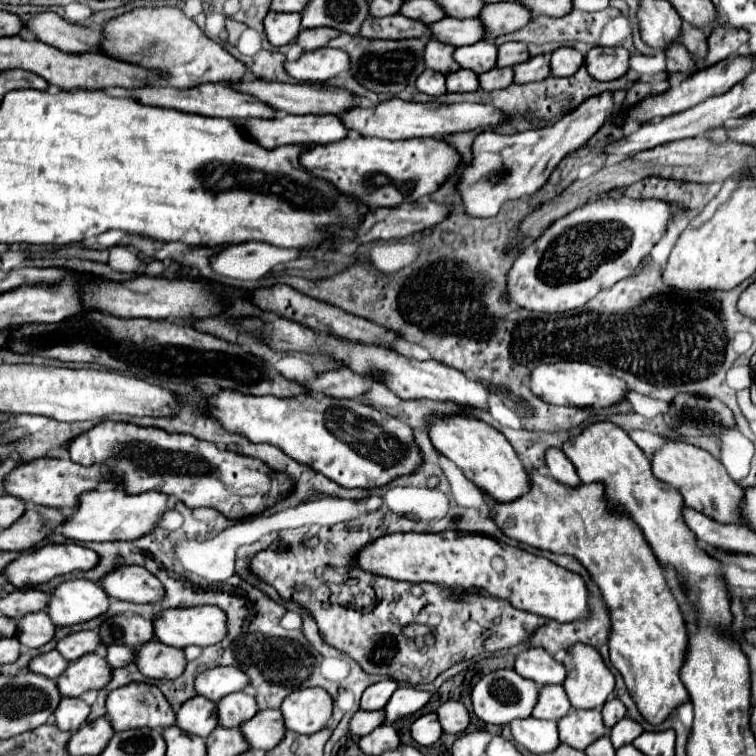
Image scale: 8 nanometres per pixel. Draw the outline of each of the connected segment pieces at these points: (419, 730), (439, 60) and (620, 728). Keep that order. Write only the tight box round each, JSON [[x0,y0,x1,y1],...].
[[412,712,442,746],[424,40,460,74],[610,718,642,748]]

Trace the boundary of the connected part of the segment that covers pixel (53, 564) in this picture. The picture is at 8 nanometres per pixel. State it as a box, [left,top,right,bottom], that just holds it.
[4,544,100,588]

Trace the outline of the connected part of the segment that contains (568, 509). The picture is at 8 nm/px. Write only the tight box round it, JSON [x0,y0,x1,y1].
[486,470,688,724]

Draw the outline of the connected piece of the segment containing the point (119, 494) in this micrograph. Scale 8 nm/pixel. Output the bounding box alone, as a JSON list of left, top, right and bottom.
[58,488,170,542]

